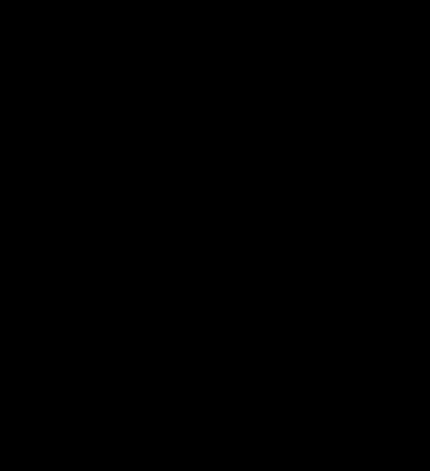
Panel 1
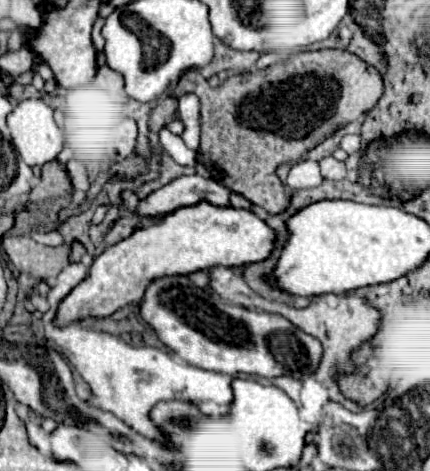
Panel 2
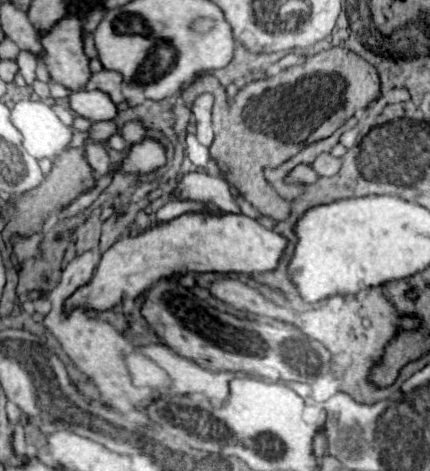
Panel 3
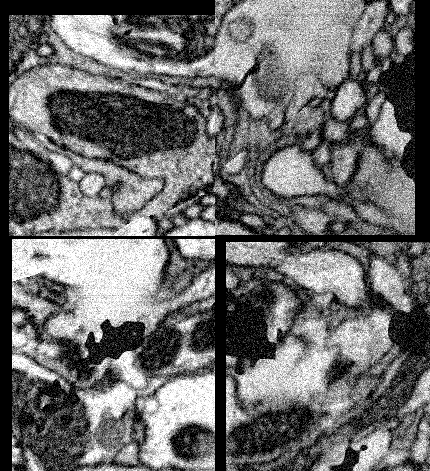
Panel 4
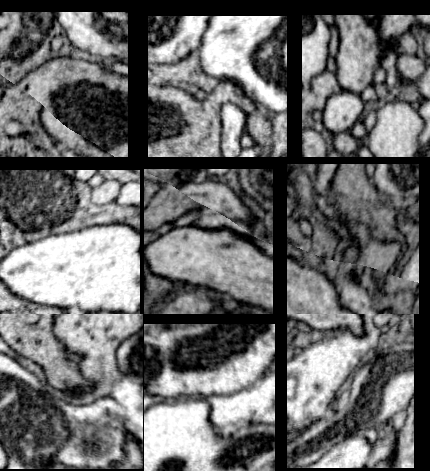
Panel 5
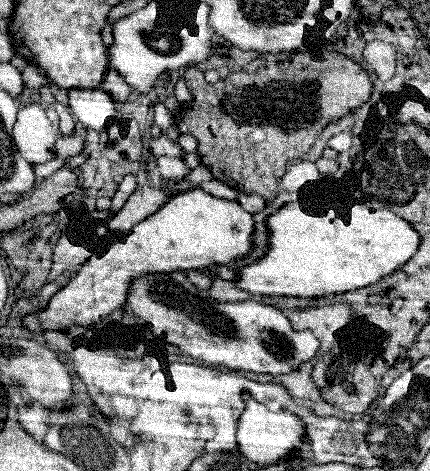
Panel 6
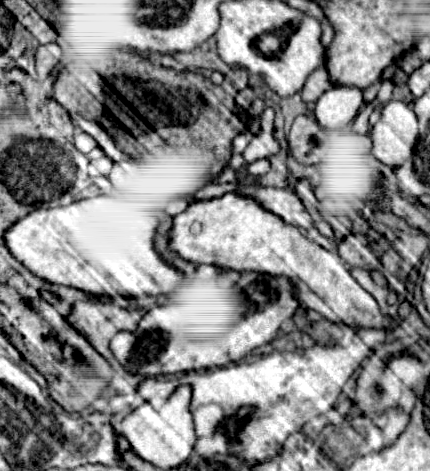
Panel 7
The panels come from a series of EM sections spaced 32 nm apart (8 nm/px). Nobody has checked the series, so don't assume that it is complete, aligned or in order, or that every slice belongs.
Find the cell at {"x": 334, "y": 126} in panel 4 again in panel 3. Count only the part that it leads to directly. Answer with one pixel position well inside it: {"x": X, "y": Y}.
{"x": 98, "y": 131}

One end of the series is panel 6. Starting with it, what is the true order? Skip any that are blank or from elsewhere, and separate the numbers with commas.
6, 7, 2, 5, 3, 4

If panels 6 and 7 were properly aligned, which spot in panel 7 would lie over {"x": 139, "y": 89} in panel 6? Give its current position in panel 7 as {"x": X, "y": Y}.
{"x": 290, "y": 89}

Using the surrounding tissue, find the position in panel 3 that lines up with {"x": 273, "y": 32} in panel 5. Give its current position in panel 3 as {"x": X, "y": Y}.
{"x": 156, "y": 28}

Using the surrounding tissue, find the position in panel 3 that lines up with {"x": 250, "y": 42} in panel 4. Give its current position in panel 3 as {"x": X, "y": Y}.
{"x": 187, "y": 40}

